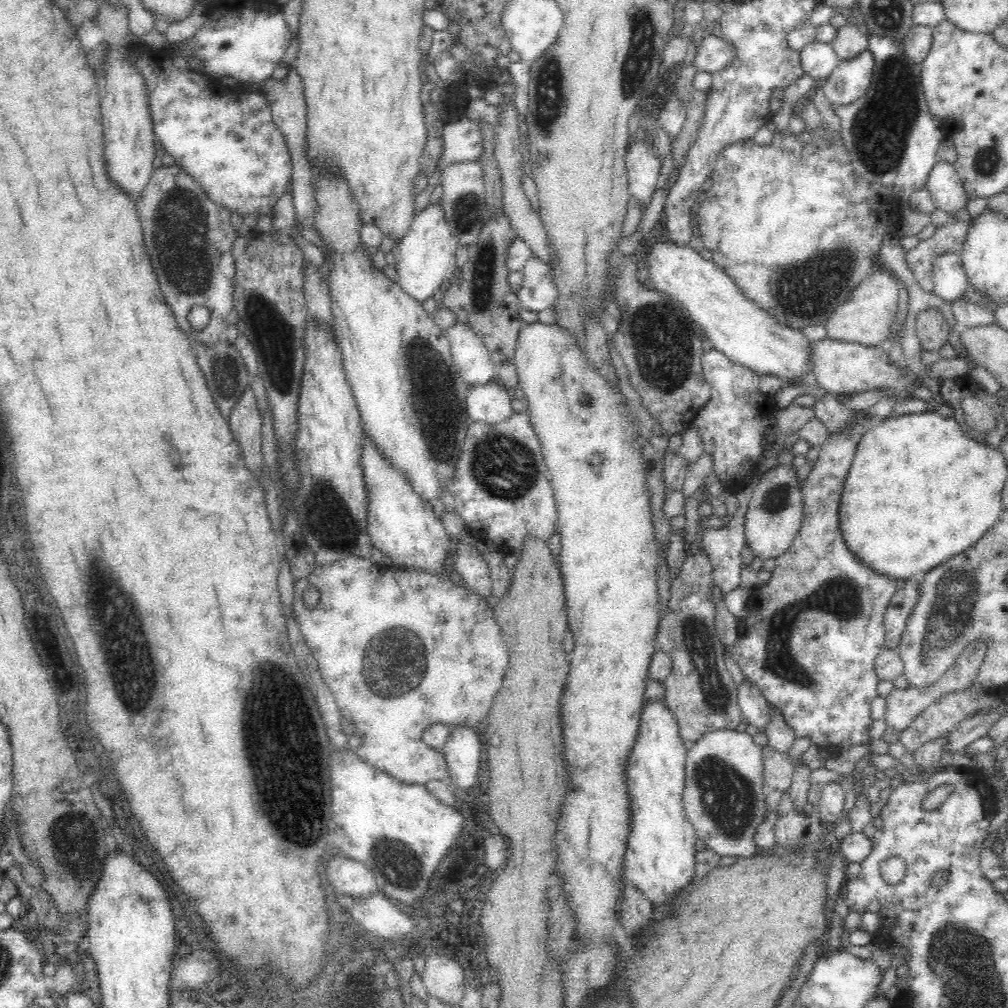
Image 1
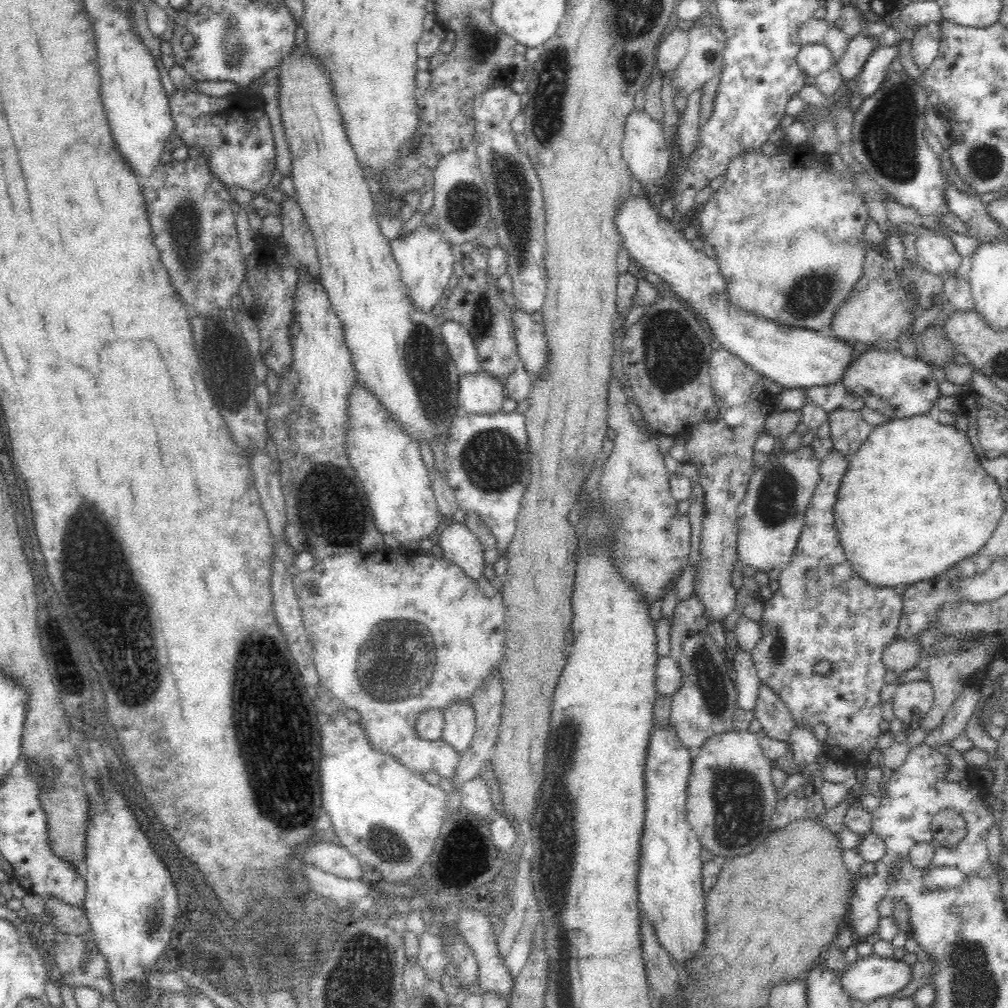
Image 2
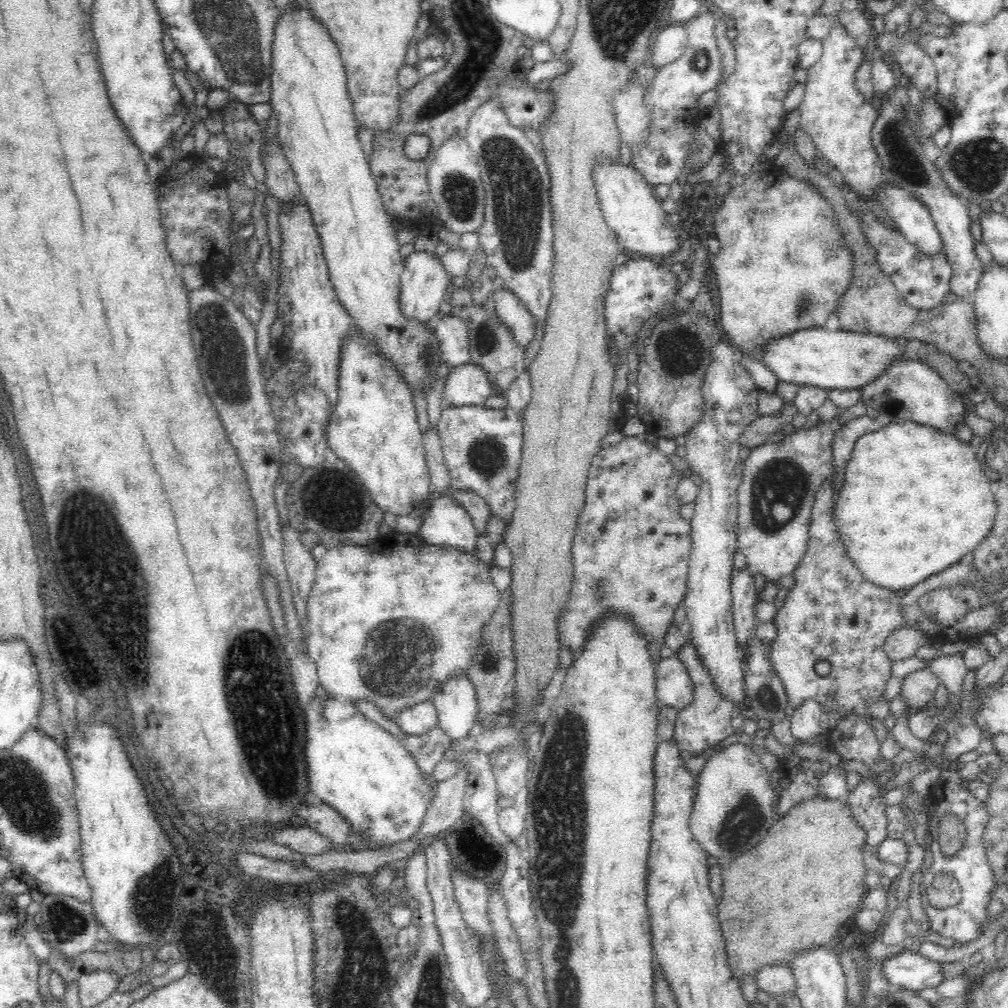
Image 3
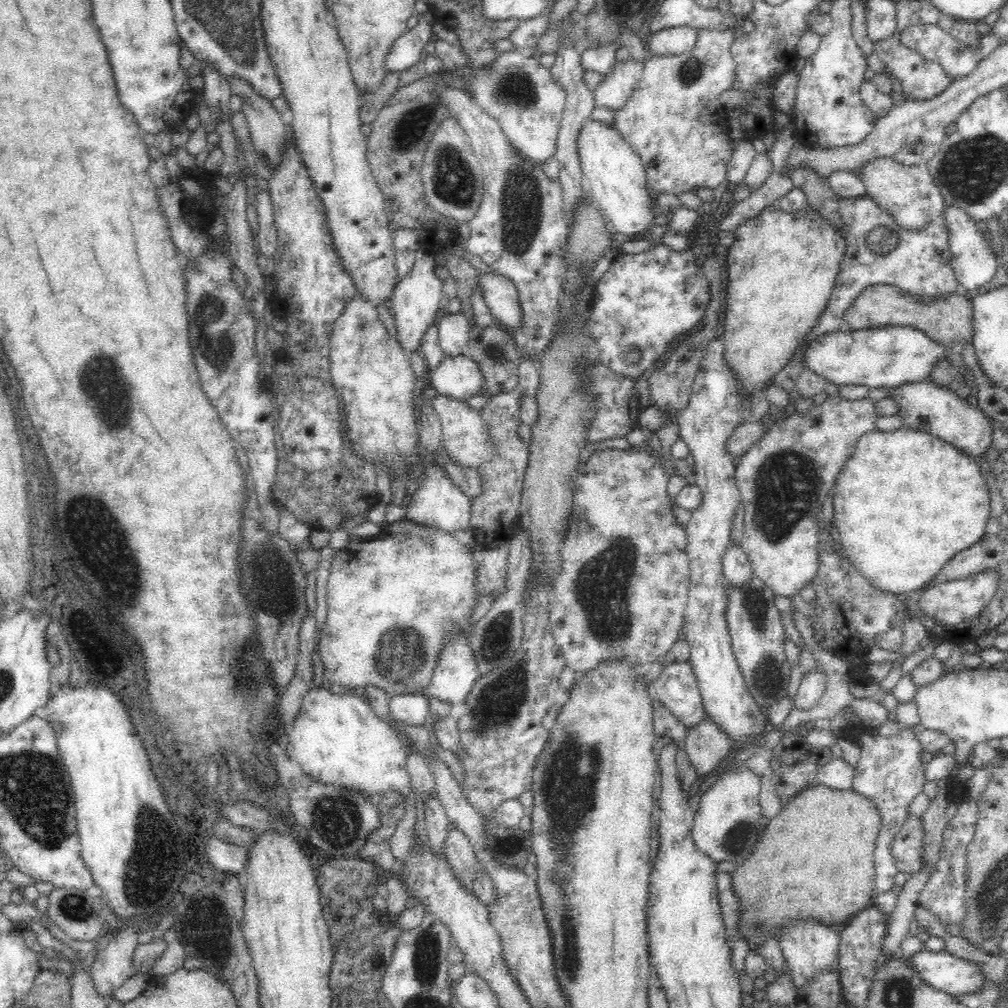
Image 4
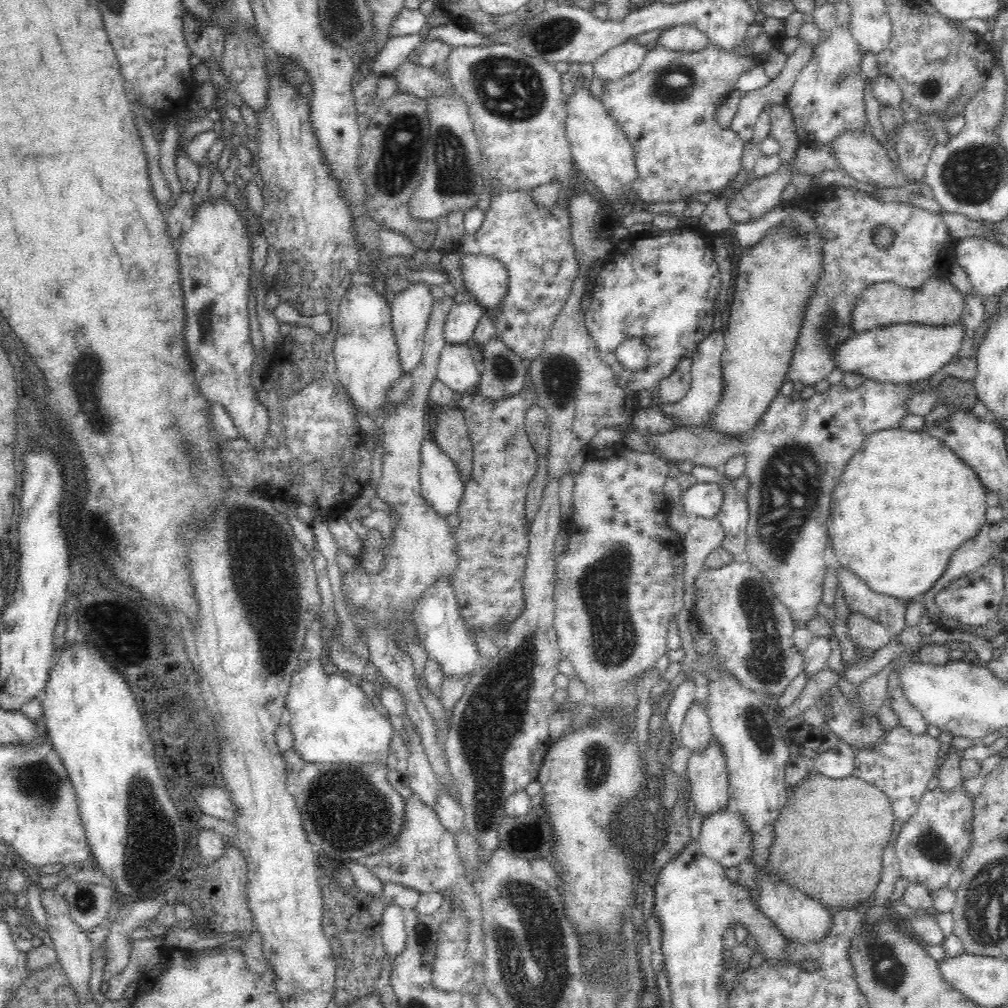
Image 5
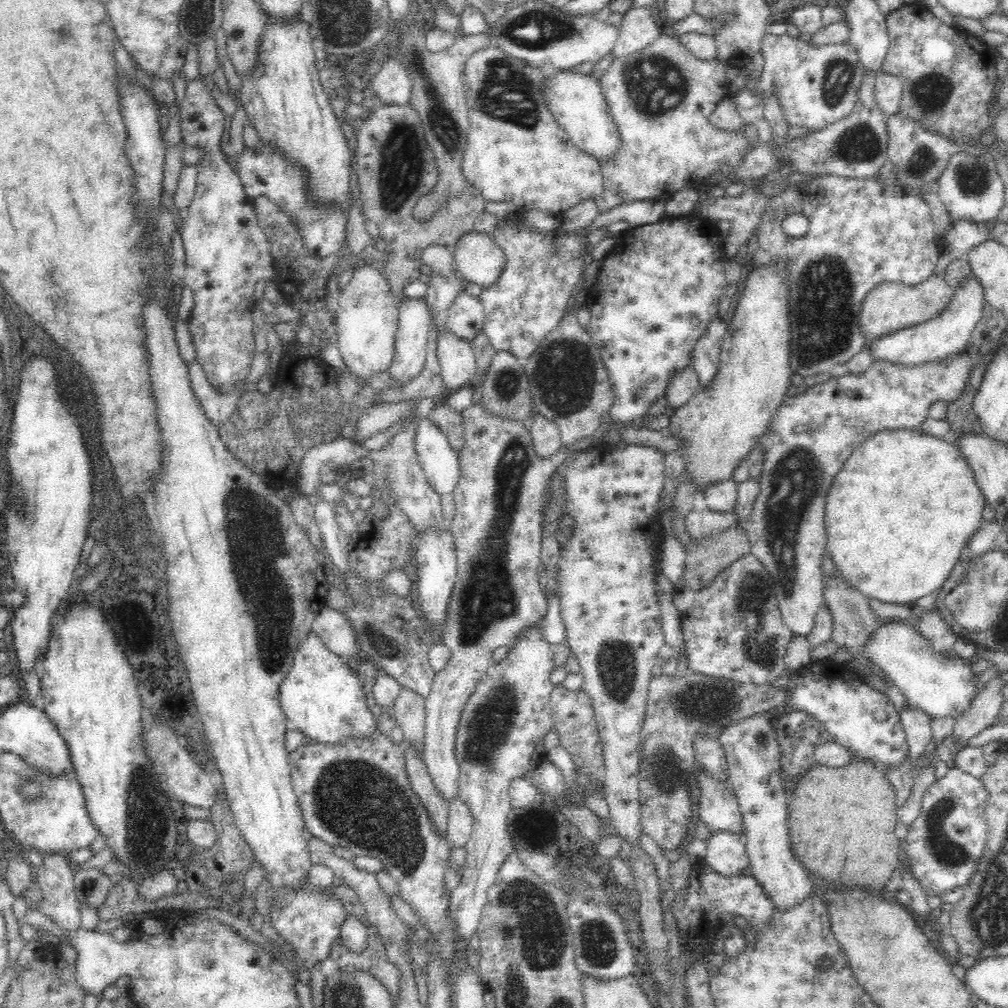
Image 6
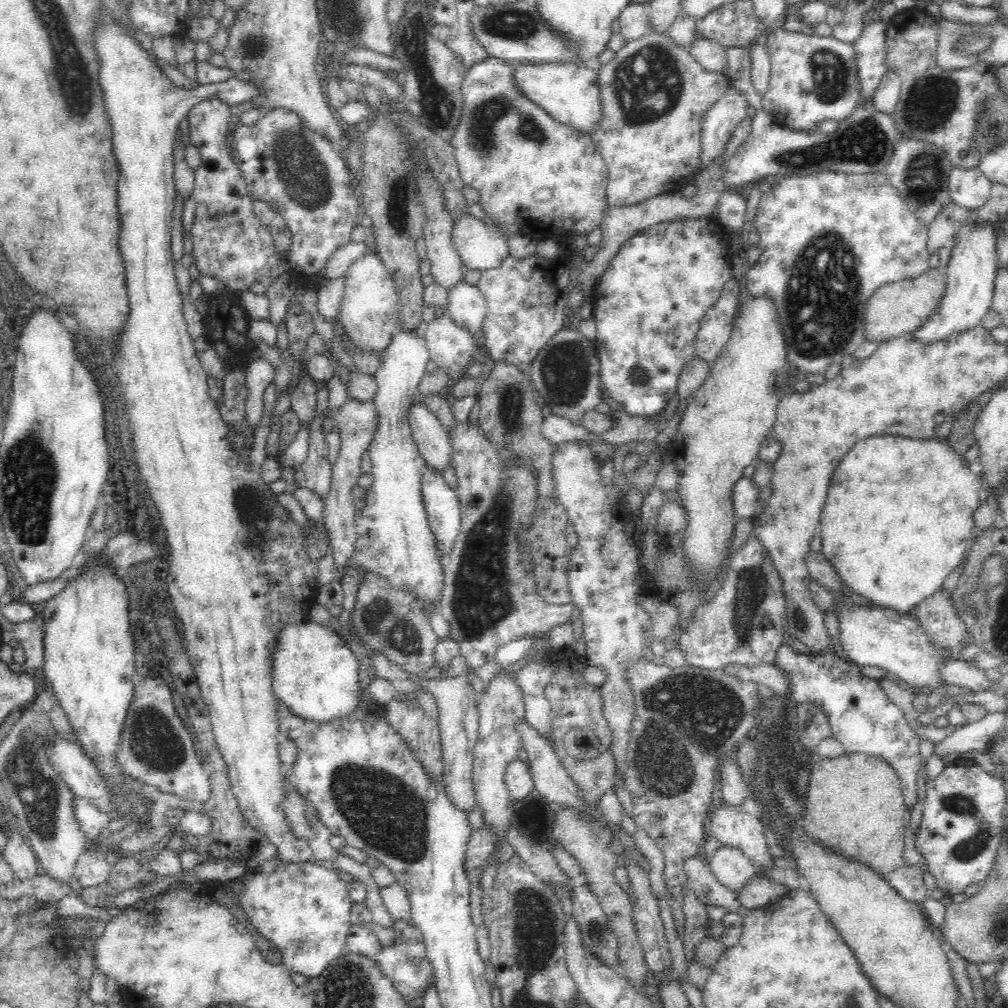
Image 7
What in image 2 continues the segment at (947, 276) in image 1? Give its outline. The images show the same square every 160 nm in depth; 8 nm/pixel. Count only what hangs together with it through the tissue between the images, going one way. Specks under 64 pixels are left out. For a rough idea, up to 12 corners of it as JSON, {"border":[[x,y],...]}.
{"border":[[918,222],[916,256],[922,268],[946,276],[964,263],[950,238]]}

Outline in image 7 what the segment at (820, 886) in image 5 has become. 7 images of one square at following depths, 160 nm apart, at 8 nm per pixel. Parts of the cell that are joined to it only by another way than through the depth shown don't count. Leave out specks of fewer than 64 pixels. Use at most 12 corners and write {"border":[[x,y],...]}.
{"border":[[814,756],[806,831],[888,876],[904,797],[890,761]]}

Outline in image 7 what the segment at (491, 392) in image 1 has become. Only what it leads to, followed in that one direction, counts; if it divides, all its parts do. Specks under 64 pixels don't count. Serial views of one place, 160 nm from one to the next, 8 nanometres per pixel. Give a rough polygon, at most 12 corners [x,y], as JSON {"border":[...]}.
{"border":[[449,314],[420,335],[429,358],[464,376],[475,344],[472,331]]}

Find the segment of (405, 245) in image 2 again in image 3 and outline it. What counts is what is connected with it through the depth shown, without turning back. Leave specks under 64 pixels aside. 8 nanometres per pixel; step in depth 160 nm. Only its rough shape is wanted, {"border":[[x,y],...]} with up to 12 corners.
{"border":[[414,250],[400,277],[400,312],[436,320],[451,282],[438,258]]}

